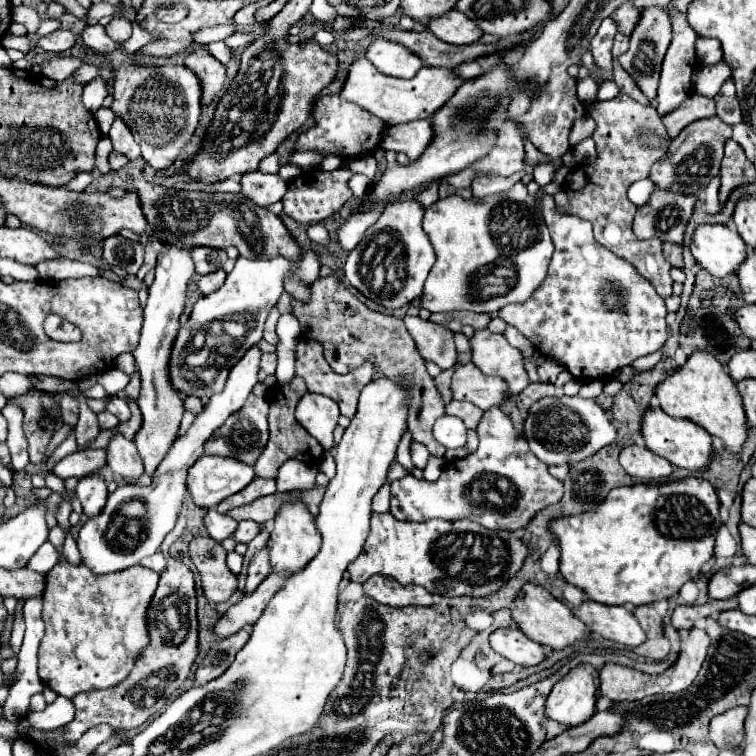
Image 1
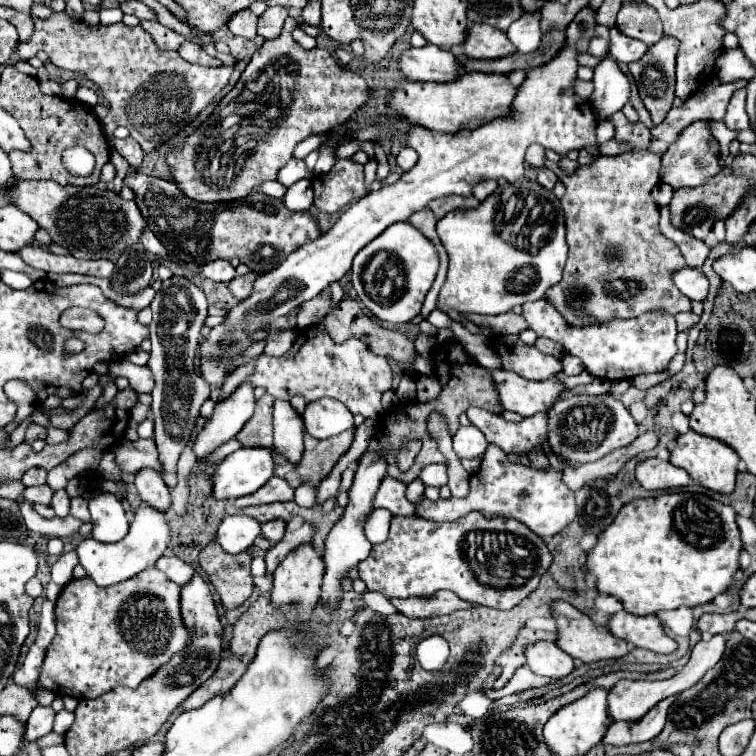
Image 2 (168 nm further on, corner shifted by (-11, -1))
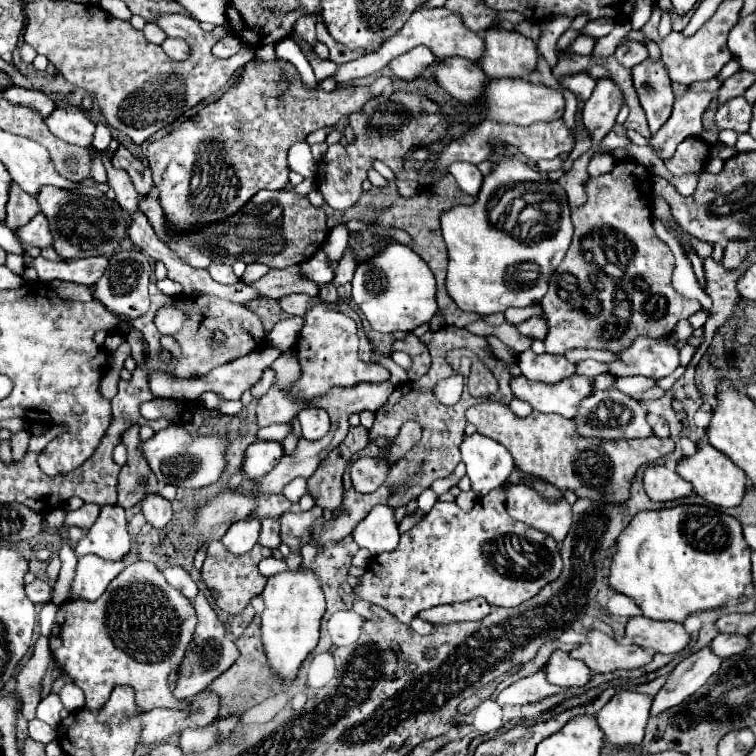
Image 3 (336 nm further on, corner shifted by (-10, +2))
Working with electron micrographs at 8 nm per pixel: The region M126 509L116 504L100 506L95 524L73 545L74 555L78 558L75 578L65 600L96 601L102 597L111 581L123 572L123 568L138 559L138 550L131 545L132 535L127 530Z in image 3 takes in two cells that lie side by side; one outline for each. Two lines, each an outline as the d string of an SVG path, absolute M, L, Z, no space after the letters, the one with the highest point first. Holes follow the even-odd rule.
M119 505L100 506L95 524L73 545L74 555L78 558L91 553L103 557L103 560L123 560L133 547L126 516L126 509Z
M132 547L123 560L103 560L88 553L78 557L75 578L65 600L96 601L102 597L111 581L123 572L123 568L138 559L138 550Z

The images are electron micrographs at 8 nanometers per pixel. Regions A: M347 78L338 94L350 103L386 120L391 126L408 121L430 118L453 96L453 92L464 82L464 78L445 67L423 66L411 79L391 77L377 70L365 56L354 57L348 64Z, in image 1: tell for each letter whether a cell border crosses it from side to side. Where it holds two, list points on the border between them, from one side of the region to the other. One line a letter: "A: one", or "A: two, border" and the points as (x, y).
A: one

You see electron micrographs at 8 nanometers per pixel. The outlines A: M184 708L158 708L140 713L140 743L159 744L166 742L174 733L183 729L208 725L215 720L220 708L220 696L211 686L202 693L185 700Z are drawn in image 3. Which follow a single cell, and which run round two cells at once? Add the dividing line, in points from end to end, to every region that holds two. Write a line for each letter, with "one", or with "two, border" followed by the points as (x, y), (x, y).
A: one

